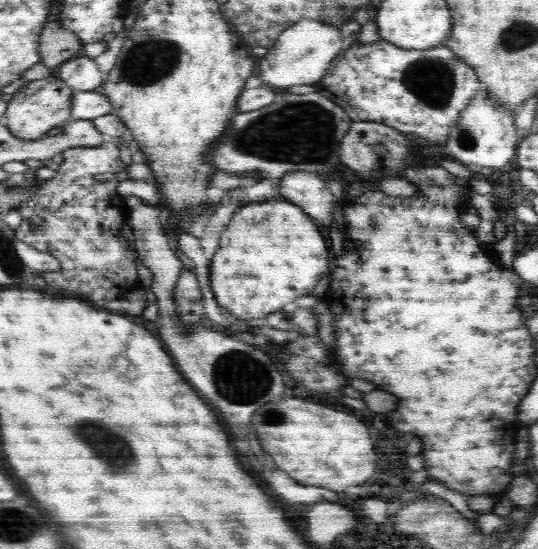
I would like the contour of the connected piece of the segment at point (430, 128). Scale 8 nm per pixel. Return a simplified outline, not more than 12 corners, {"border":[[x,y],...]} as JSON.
{"border":[[353,43],[316,91],[441,146],[484,93],[446,44]]}

